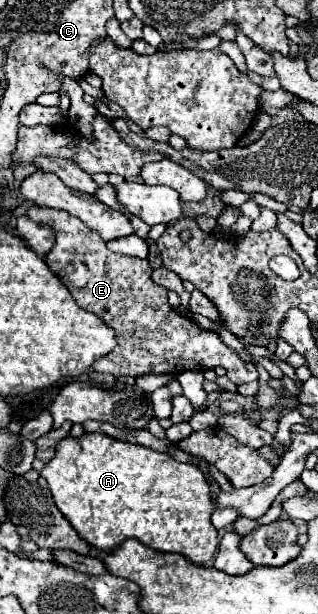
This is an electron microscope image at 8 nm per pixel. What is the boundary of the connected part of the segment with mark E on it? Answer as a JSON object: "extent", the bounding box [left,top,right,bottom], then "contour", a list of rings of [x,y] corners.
{"extent":[28,205,258,385],"contour":[[[32,205],[28,217],[36,223],[50,225],[56,233],[56,243],[46,255],[46,265],[52,273],[68,285],[76,303],[82,309],[98,315],[116,331],[118,345],[92,369],[98,373],[110,373],[114,377],[128,375],[180,375],[180,371],[204,371],[224,367],[228,379],[236,385],[258,379],[254,363],[244,361],[234,349],[230,349],[216,331],[206,331],[190,317],[180,315],[168,305],[166,289],[152,281],[152,267],[146,259],[114,253],[106,247],[106,241],[80,219],[64,211]]]}

